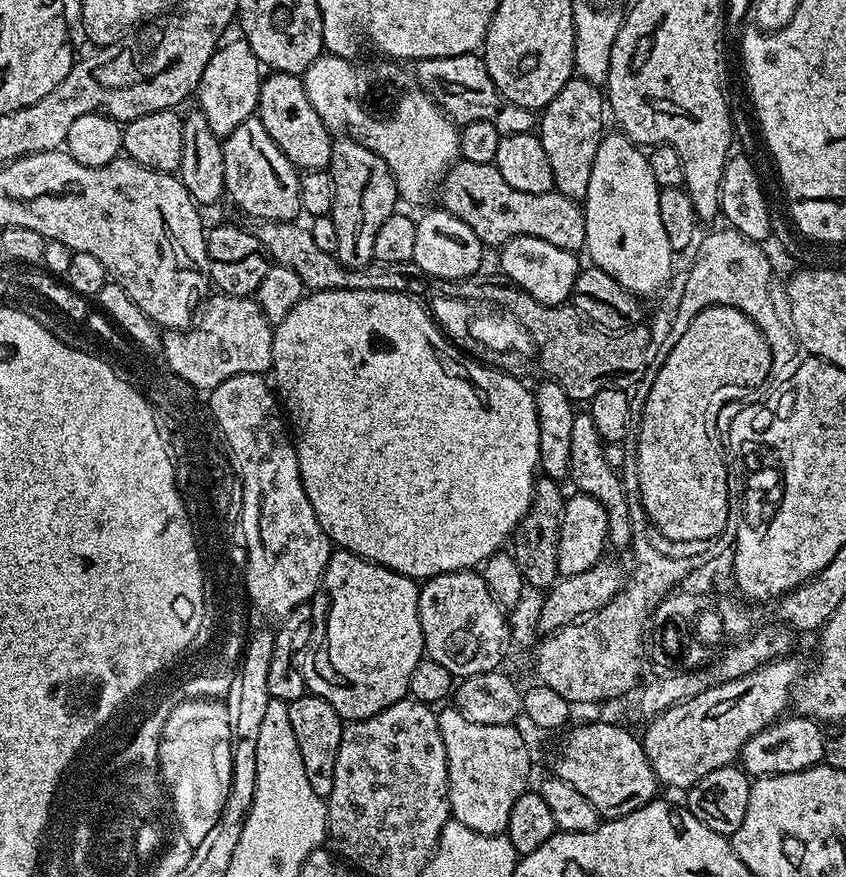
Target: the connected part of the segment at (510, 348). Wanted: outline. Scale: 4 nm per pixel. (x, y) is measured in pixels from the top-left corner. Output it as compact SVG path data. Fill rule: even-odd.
M433 295L428 304L429 313L442 332L461 351L483 364L496 367L503 355L514 355L522 359L533 359L535 348L530 334L508 309L492 302L473 303L470 300L452 300L448 296Z

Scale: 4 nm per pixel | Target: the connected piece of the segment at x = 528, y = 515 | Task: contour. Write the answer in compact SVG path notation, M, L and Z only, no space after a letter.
M541 475L539 479L540 481L532 488L532 501L526 504L522 515L516 520L516 528L510 537L510 553L517 562L525 585L529 589L547 590L560 576L558 542L560 541L560 520L564 517L566 492L563 492L560 489L563 487L557 481L551 480L549 476Z

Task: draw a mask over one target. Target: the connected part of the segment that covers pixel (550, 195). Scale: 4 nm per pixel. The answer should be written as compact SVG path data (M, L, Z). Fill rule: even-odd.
M460 158L456 163L444 173L438 185L439 207L445 208L450 214L462 218L474 234L484 245L503 246L519 236L529 236L530 238L542 238L542 242L551 242L562 250L570 250L579 253L584 248L586 238L586 218L583 207L577 201L566 198L561 192L555 190L543 192L542 194L526 194L526 190L514 190L514 186L506 183L506 178L498 174L495 163L483 164L482 162L470 162Z

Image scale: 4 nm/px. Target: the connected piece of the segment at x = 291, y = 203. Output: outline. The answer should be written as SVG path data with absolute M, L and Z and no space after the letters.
M252 115L242 126L237 126L229 136L223 137L224 146L224 190L227 199L232 199L256 222L295 221L301 215L301 173L278 150L278 142L266 134L259 115Z

